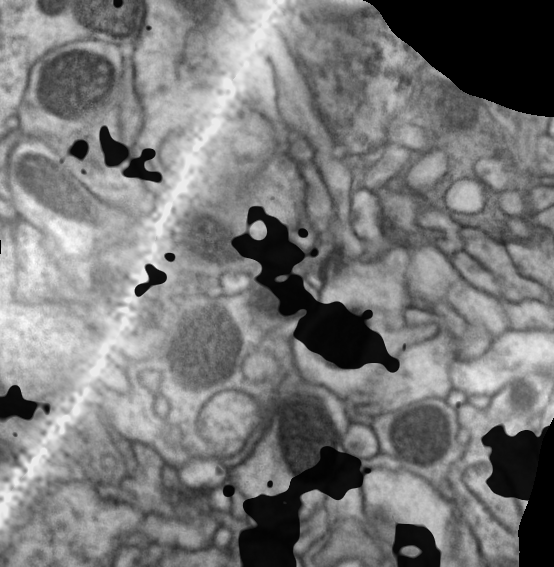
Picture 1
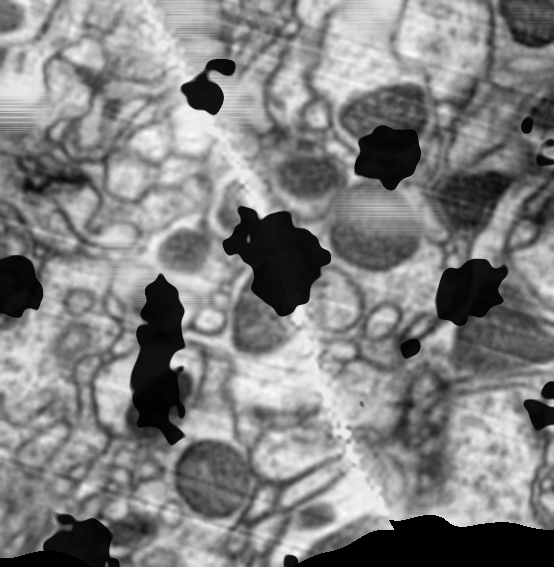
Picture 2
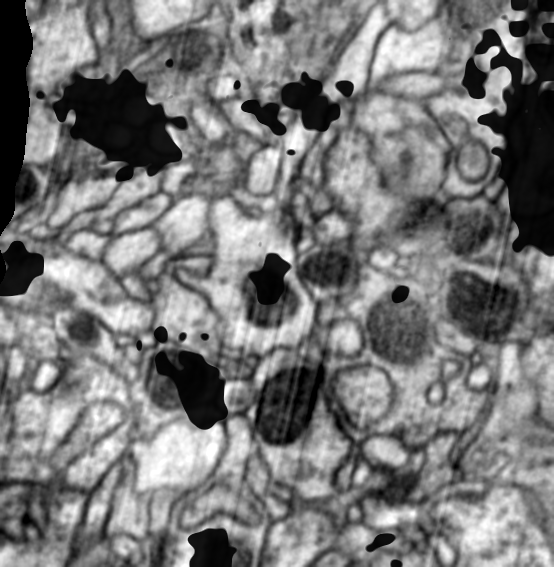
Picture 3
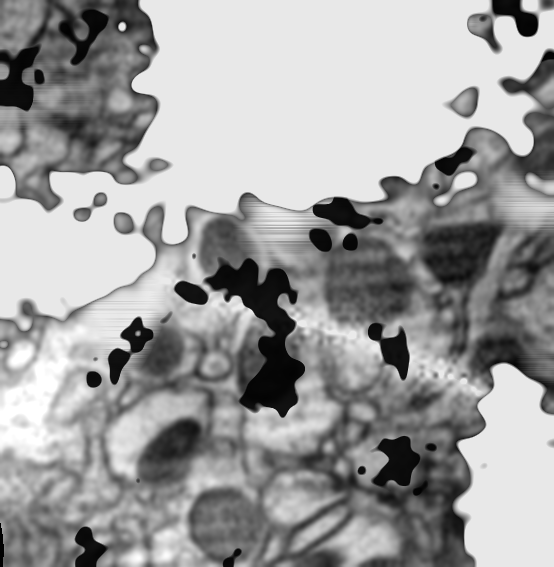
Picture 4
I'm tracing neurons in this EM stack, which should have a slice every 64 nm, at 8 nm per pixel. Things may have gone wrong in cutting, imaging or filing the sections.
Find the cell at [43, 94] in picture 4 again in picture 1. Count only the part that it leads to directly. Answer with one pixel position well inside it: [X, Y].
[541, 197]

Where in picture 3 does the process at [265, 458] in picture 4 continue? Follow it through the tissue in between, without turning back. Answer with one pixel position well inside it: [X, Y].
[259, 476]

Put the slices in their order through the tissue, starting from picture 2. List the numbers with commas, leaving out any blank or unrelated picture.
2, 4, 1, 3

